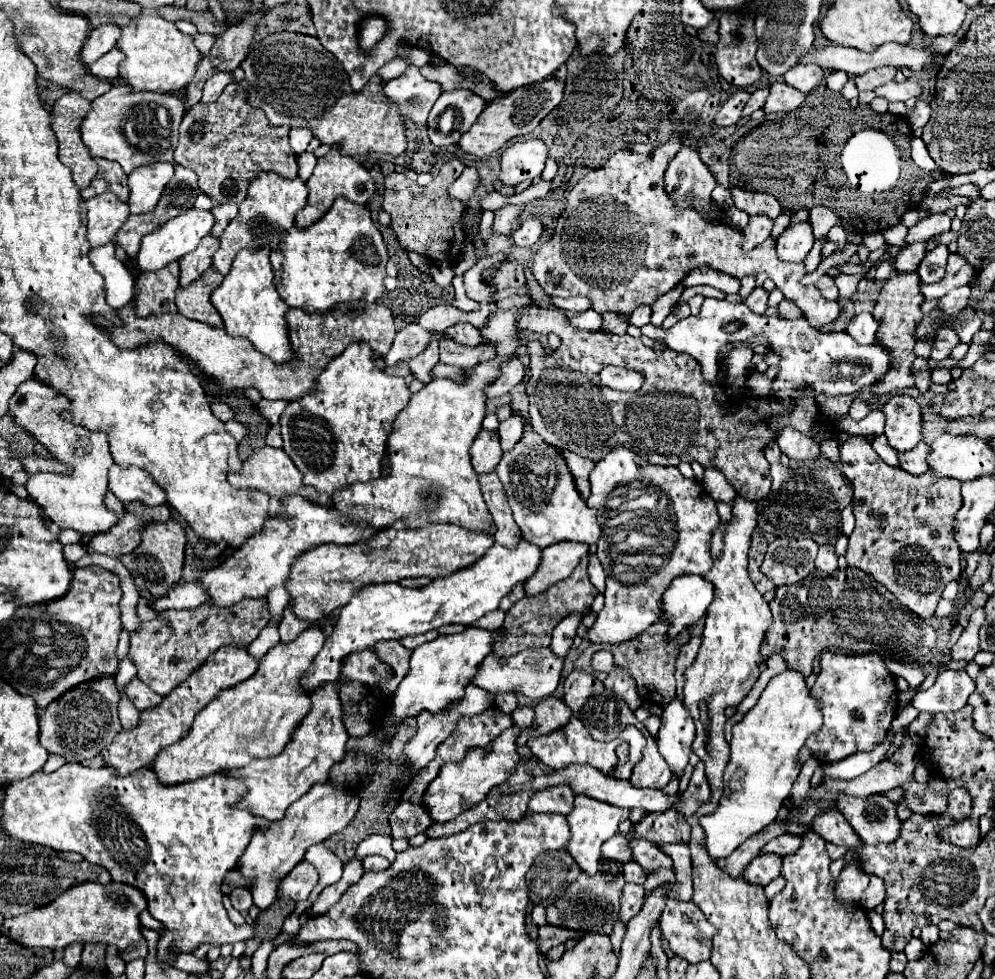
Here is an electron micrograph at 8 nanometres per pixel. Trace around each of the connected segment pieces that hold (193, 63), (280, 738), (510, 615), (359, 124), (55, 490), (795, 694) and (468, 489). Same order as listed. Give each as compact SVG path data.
M143 9L139 19L133 19L117 41L117 47L125 53L125 61L119 65L119 77L133 87L133 91L153 93L179 93L185 91L195 77L201 53L193 45L191 35L183 35L175 23L157 17L153 9Z
M313 623L291 643L277 643L259 663L257 673L237 687L221 691L195 717L191 731L177 743L159 751L153 761L161 783L183 783L213 775L223 769L243 767L255 757L279 755L293 729L309 711L309 695L301 687L301 677L325 643L321 623Z
M583 557L581 563L577 565L577 569L565 581L555 583L553 587L549 587L547 591L543 591L539 595L523 597L507 611L505 623L503 623L503 627L507 627L507 639L501 639L499 645L495 645L493 653L509 657L523 649L547 647L551 643L551 633L553 633L555 625L569 613L584 614L585 611L589 611L595 595L597 595L597 589L593 587L593 583L589 581L589 575L587 575L587 557Z
M291 31L271 33L251 47L249 55L241 63L241 69L245 71L245 81L249 85L249 103L253 107L263 109L271 125L307 127L321 143L339 145L343 149L343 155L351 157L365 155L369 151L401 155L407 149L405 123L403 119L397 119L397 107L391 105L389 99L383 95L383 79L379 75L373 75L371 81L359 93L353 91L347 71L343 69L339 59L335 59L335 55L331 55L319 43L317 37Z
M37 379L37 397L25 397L25 407L19 409L19 427L23 427L41 445L45 445L53 459L57 459L57 461L61 461L73 469L67 475L61 475L61 473L29 473L25 487L27 487L29 495L33 497L33 501L43 509L45 517L51 519L53 523L57 523L61 529L75 529L75 531L85 533L85 535L105 533L117 523L115 513L111 513L103 503L103 497L107 493L107 471L113 465L107 433L105 431L89 431L87 427L75 425L75 423L63 419L61 413L69 411L69 409L71 409L69 399L65 395L59 395L53 387L47 387L47 383L43 383L39 379Z
M793 669L773 677L755 707L735 723L719 807L711 815L701 817L701 827L707 835L705 845L713 859L731 855L747 837L759 833L777 817L799 775L797 753L805 739L819 731L821 723L821 703L811 695L805 677Z
M529 307L493 309L485 327L481 327L481 337L483 343L491 343L495 347L495 357L465 369L461 383L443 377L429 381L411 397L409 405L395 419L393 433L387 441L389 453L383 475L375 479L375 483L353 483L339 491L339 495L333 495L333 505L341 513L369 523L371 529L363 531L361 537L371 537L375 531L399 517L409 517L409 523L413 523L417 519L425 519L425 515L427 521L449 521L471 531L477 529L493 533L493 519L483 501L477 473L471 467L469 449L485 419L485 389L497 381L501 373L499 365L517 357L517 349L523 341L521 329L517 327L517 315L525 309Z

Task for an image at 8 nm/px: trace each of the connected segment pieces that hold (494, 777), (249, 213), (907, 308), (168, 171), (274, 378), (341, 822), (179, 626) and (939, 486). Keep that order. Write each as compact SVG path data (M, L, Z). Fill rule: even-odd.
M517 707L511 713L513 725L503 731L499 737L495 737L485 749L471 749L467 753L467 757L463 759L463 763L449 763L443 765L439 775L433 779L433 783L429 785L429 789L425 791L423 803L425 807L431 811L431 817L439 823L451 821L453 817L457 817L459 813L463 813L465 809L477 805L479 801L485 799L485 795L499 783L507 781L507 777L511 775L511 771L515 769L515 763L521 759L517 753L517 737L523 729L531 727L533 719L535 719L535 711L533 707Z
M277 173L259 175L255 181L249 183L249 193L247 193L245 201L239 205L237 217L227 225L227 229L219 237L221 245L219 245L217 253L213 255L213 267L221 275L227 275L235 255L241 249L255 249L255 251L271 249L271 251L275 251L279 247L281 233L291 231L291 227L295 225L295 215L305 205L305 201L307 201L307 187L299 177L285 179Z
M917 271L893 273L883 283L883 289L881 289L875 309L873 309L875 319L883 319L883 327L879 327L877 343L891 347L891 353L895 355L895 367L891 367L891 371L877 385L873 385L873 393L883 395L883 393L893 393L897 389L915 385L915 373L911 367L913 367L913 361L917 359L913 347L915 347L915 331L923 319L923 311L921 311L923 301L925 301L925 297L921 293L921 279L919 279Z
M149 163L143 167L137 167L129 173L129 207L131 213L147 213L155 203L159 201L159 195L163 187L171 181L175 171L173 163Z
M131 303L119 309L117 313L123 319L121 325L111 325L105 319L97 319L97 321L111 329L111 337L119 347L139 347L143 343L149 343L161 337L163 341L167 341L169 345L185 353L189 359L197 361L199 369L205 375L215 377L223 389L257 387L265 399L285 399L285 401L301 399L303 395L307 395L307 391L313 391L321 371L327 367L327 363L333 357L343 353L349 343L367 341L377 355L387 355L397 335L393 315L381 303L339 305L339 307L333 307L327 315L307 315L305 311L289 309L287 313L289 337L291 337L293 349L299 355L299 361L291 361L287 365L275 365L263 353L249 349L249 341L241 341L241 337L227 335L225 329L191 321L179 313L165 313L146 318L135 317Z
M331 783L311 787L301 799L297 799L285 813L283 819L269 823L267 829L255 831L249 847L241 855L237 869L253 879L251 883L251 895L253 903L265 911L275 903L275 891L277 891L277 881L287 875L299 861L303 861L303 855L307 847L325 841L329 835L343 831L349 821L355 817L359 807L359 795L353 795L349 791L337 789Z
M245 599L243 603L227 609L205 603L195 609L163 611L153 621L147 621L133 631L129 659L137 667L137 677L155 693L165 697L219 647L251 643L267 625L267 621L269 611L265 599Z
M849 435L839 447L843 473L853 485L853 513L855 529L849 535L847 563L871 573L915 615L929 619L941 599L941 593L949 581L959 579L961 573L961 549L955 541L955 515L961 507L961 481L953 477L941 477L935 481L931 469L923 475L907 475L901 467L891 467L875 453L869 439L863 435Z

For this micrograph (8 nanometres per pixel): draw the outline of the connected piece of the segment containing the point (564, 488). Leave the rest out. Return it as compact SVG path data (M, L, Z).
M531 423L525 425L519 443L503 453L495 473L505 487L515 523L519 525L525 539L531 539L531 543L537 543L539 547L547 547L565 539L581 541L587 545L597 543L601 533L597 525L597 509L591 509L577 491L563 451L545 443Z

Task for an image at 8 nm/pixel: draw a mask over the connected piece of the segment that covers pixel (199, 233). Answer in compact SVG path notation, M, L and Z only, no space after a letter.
M189 209L185 213L181 213L179 217L173 217L171 221L167 221L165 225L161 225L157 231L153 231L151 235L147 235L143 241L141 241L141 251L137 255L137 263L143 271L155 271L155 269L161 269L165 267L167 263L171 261L177 261L179 257L191 253L199 241L209 235L209 231L213 229L215 225L215 217L211 211L205 211L205 209Z

